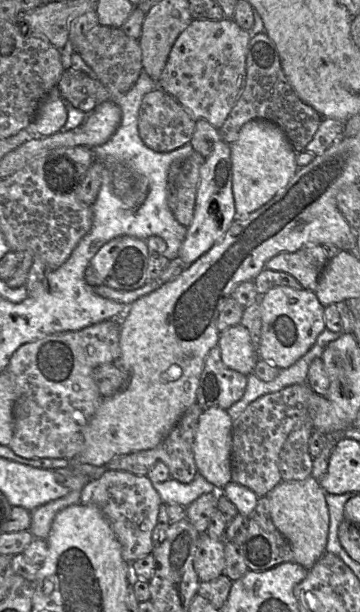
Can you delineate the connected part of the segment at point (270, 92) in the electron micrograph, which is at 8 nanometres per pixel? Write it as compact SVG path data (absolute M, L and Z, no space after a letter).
M266 33L251 37L246 56L246 80L242 94L219 129L221 138L234 143L242 126L252 119L268 120L278 125L296 152L301 152L313 139L323 117L303 102L289 83L281 66L278 50Z

